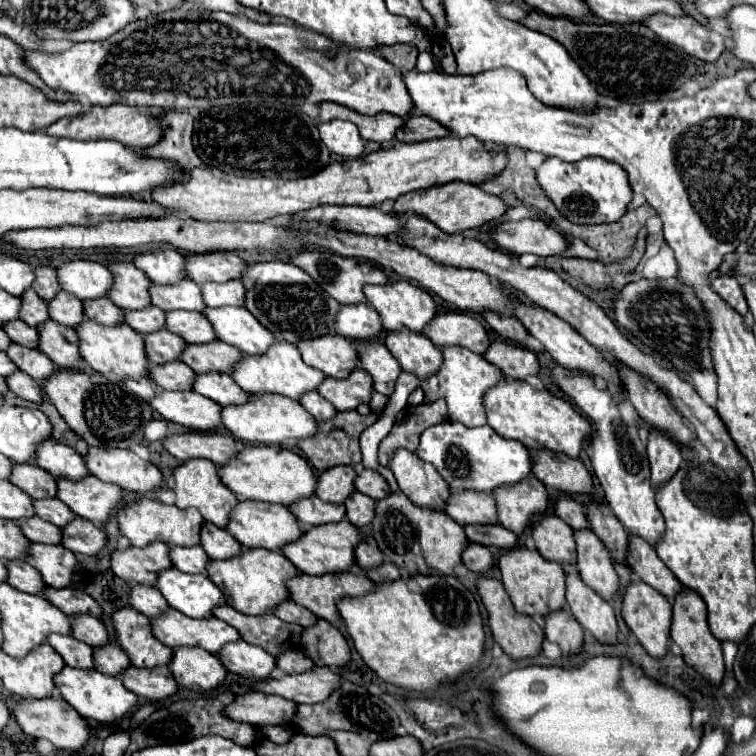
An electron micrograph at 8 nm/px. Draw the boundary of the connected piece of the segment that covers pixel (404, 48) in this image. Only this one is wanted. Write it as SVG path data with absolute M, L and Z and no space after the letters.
M394 44L394 46L380 46L378 52L394 66L398 66L398 70L406 72L406 70L414 70L416 58L418 58L418 50L410 44Z

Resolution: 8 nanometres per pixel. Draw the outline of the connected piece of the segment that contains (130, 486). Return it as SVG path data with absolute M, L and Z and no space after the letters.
M90 448L86 454L86 466L92 476L102 482L118 484L132 492L154 492L164 486L162 472L132 450L120 448Z

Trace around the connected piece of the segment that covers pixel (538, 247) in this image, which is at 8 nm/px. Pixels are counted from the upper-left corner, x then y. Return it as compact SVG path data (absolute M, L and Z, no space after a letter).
M518 220L518 222L504 222L490 230L492 242L496 242L502 250L522 256L532 252L536 256L552 256L564 252L568 246L554 228L546 226L542 220Z

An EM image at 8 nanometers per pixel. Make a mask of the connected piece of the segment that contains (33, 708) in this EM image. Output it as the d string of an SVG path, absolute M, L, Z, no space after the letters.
M60 696L44 700L22 700L14 708L14 716L26 734L34 738L46 738L56 748L62 748L66 752L80 752L90 742L90 724Z

